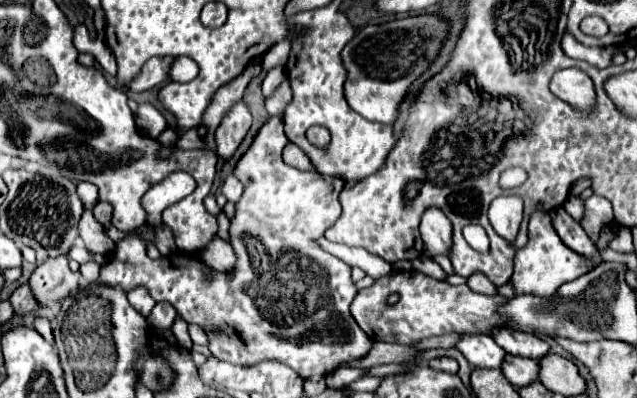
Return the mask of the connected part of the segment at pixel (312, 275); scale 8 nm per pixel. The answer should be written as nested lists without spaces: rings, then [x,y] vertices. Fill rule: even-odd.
[[[270,116],[264,127],[254,137],[250,149],[238,161],[234,175],[244,183],[244,195],[236,203],[236,217],[230,225],[232,247],[238,255],[238,265],[234,273],[210,273],[210,281],[206,279],[204,265],[186,253],[172,253],[158,261],[146,255],[146,247],[155,242],[155,227],[144,224],[135,232],[126,235],[114,249],[112,259],[100,271],[100,281],[106,285],[120,285],[124,291],[130,291],[138,285],[148,287],[150,295],[156,301],[168,301],[176,307],[176,311],[188,321],[198,323],[210,337],[210,351],[214,357],[222,361],[230,361],[232,365],[256,365],[258,361],[274,359],[290,365],[300,377],[308,379],[312,375],[326,377],[342,363],[352,363],[368,355],[372,349],[372,339],[362,333],[354,317],[350,315],[350,303],[356,297],[358,289],[350,279],[350,265],[340,261],[338,257],[322,251],[314,239],[322,237],[328,227],[336,223],[340,217],[340,201],[338,195],[344,187],[344,181],[338,177],[326,177],[316,171],[300,171],[282,161],[282,151],[288,139],[283,129],[280,116]],[[274,283],[272,295],[266,299],[264,287]],[[210,327],[220,327],[220,333],[212,333]],[[232,333],[238,337],[234,339]]]

